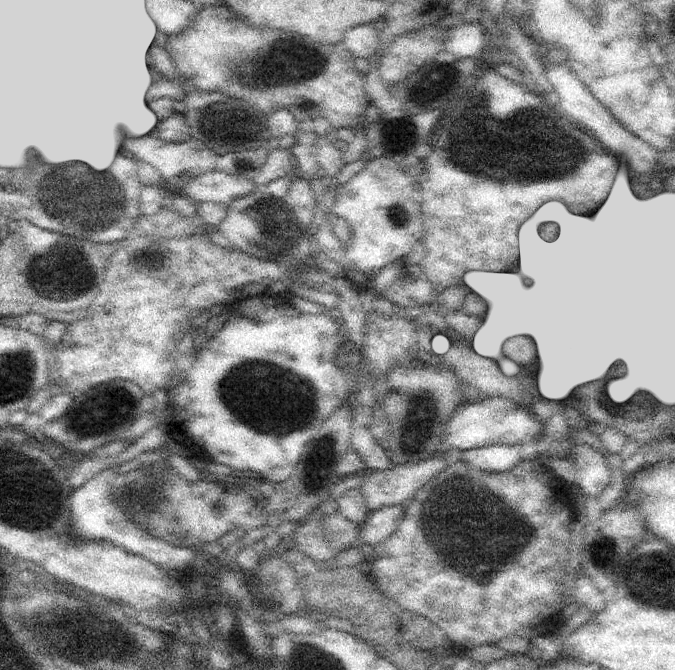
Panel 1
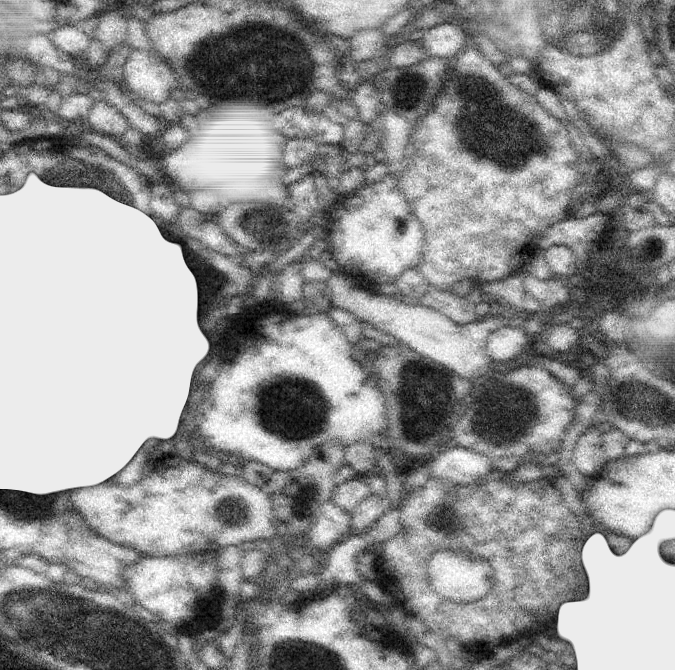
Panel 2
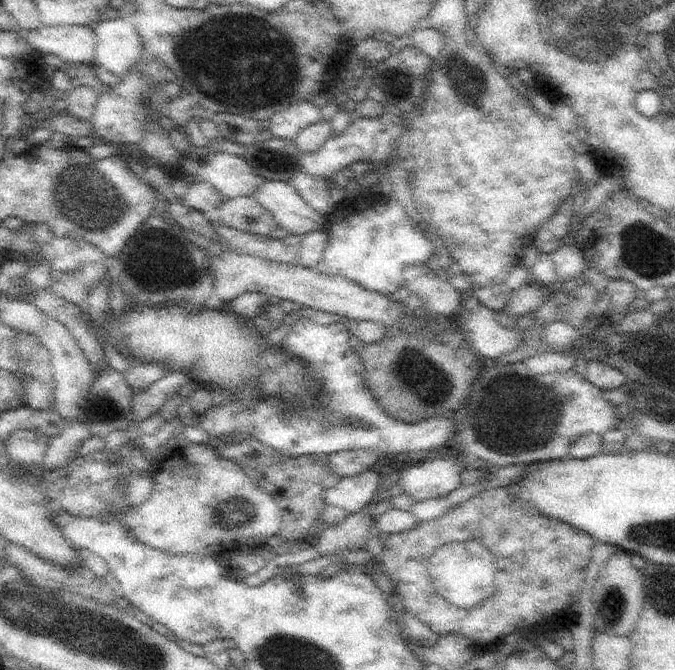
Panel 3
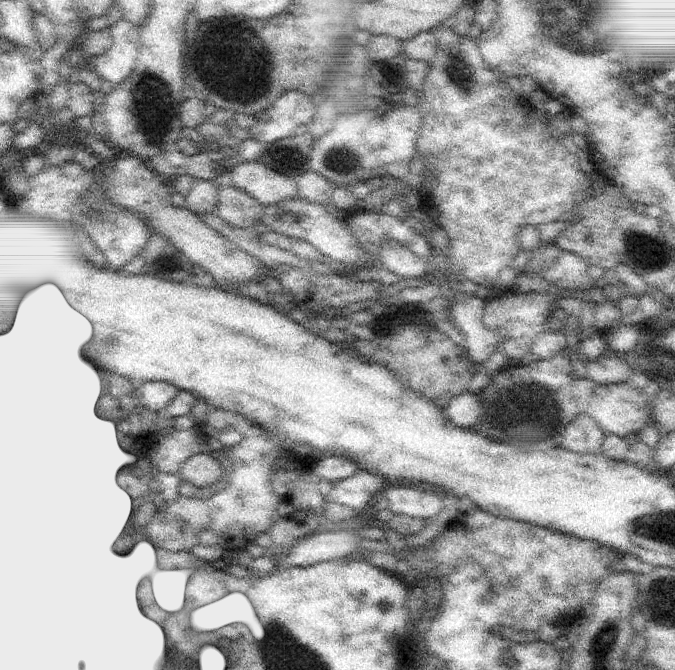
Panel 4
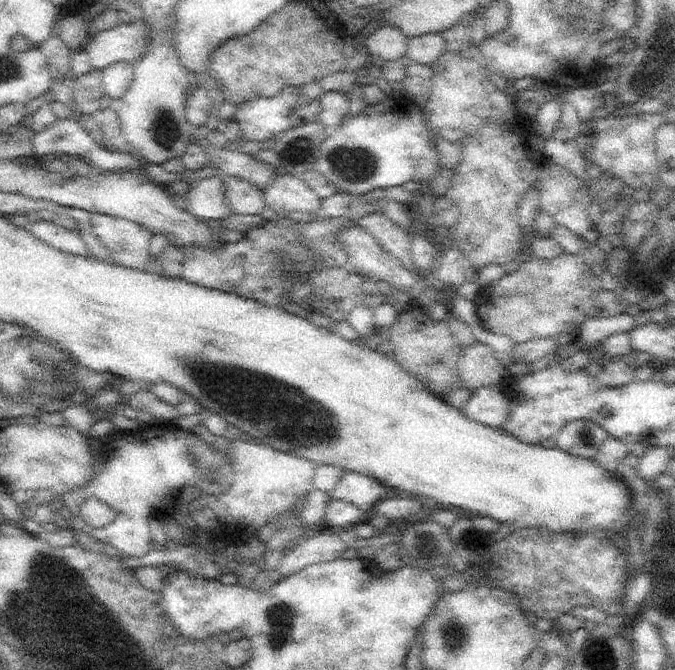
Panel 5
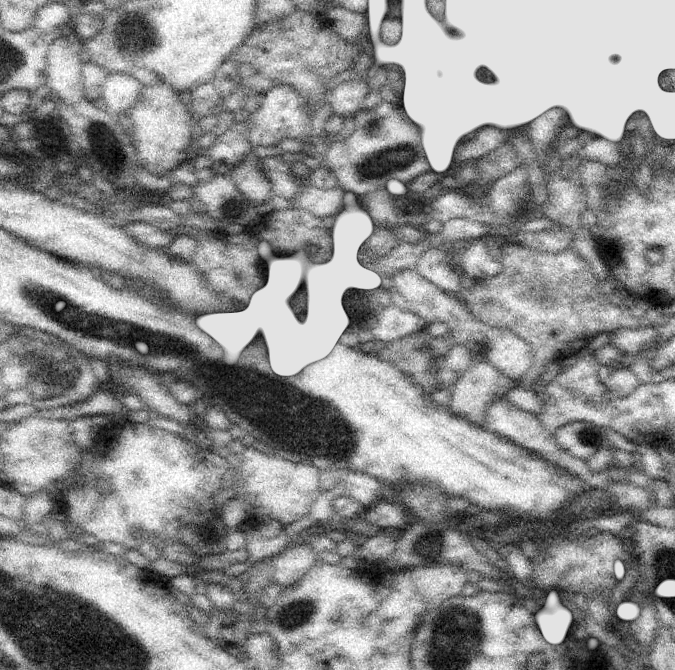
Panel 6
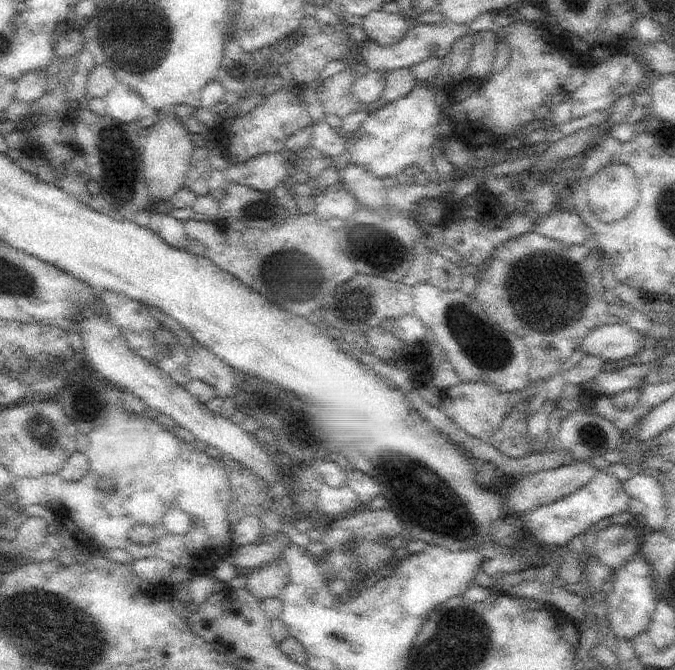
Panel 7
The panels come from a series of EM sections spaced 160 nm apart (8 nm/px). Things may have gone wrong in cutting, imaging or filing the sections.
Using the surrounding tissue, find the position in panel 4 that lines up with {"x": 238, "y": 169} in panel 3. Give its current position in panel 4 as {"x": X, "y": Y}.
{"x": 238, "y": 169}

